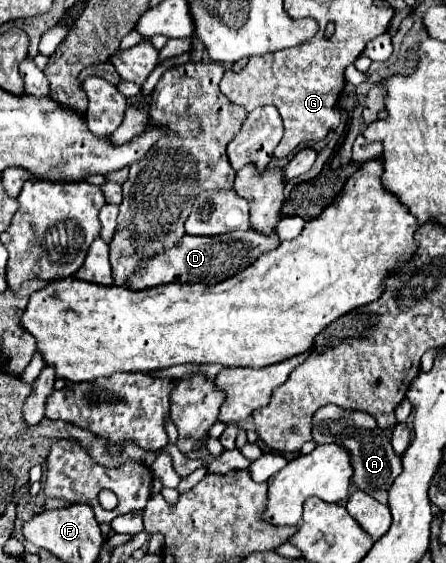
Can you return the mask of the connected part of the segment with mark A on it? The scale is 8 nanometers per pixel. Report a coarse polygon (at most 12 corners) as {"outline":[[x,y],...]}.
{"outline":[[333,404],[313,440],[351,456],[357,488],[387,504],[401,472],[389,438],[365,412]]}

